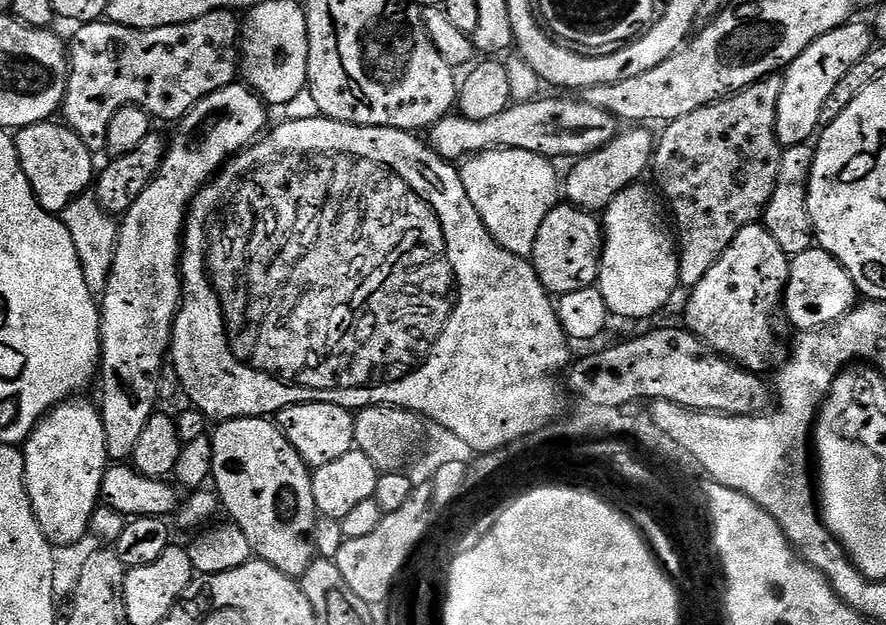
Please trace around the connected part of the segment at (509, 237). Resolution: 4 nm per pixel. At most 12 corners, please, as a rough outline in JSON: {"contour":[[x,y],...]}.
{"contour":[[518,148],[459,165],[486,230],[531,257],[562,184],[555,163]]}

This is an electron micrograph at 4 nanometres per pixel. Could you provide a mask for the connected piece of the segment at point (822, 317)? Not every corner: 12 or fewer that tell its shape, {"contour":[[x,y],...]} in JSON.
{"contour":[[825,248],[791,257],[782,312],[797,333],[835,326],[857,303]]}

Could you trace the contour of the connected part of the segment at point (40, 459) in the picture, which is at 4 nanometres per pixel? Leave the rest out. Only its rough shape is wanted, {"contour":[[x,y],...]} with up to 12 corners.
{"contour":[[73,398],[22,445],[42,534],[89,535],[110,461],[95,403]]}

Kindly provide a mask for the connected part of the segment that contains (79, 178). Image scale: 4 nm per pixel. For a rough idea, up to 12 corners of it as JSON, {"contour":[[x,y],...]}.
{"contour":[[63,123],[19,129],[22,170],[47,212],[93,187],[94,154]]}

